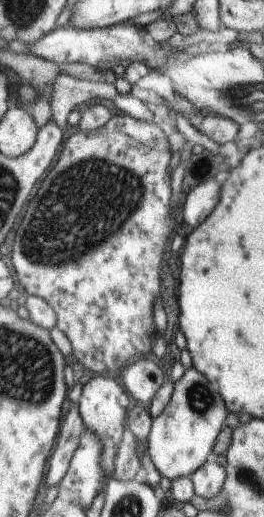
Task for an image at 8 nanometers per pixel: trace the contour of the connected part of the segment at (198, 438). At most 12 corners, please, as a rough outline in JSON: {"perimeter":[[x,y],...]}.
{"perimeter":[[191,366],[156,417],[152,463],[171,482],[213,457],[230,411]]}

